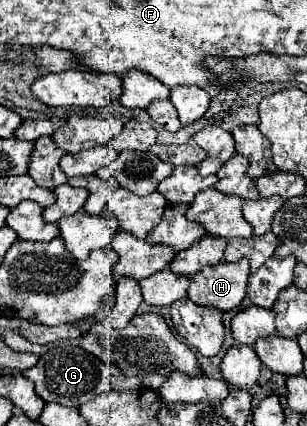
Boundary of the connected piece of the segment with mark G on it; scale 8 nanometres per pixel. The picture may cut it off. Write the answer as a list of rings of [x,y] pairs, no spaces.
[[[56,346],[50,348],[44,356],[40,356],[38,364],[24,372],[28,380],[36,384],[36,394],[44,402],[58,402],[64,406],[82,406],[98,394],[104,394],[112,388],[140,388],[140,378],[128,378],[114,364],[104,364],[104,360],[96,360],[90,352],[84,352],[80,346]]]

